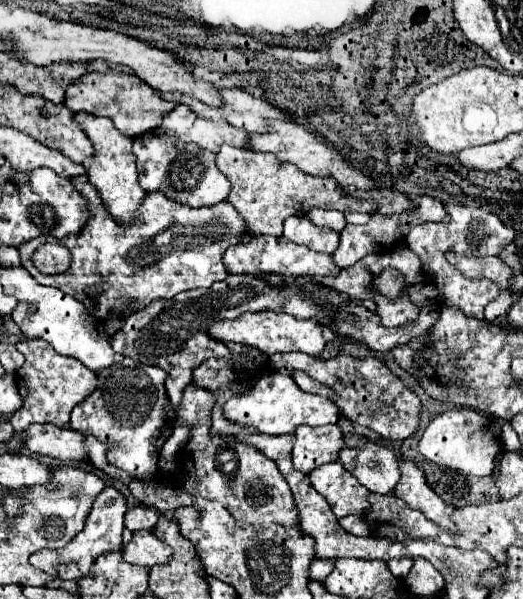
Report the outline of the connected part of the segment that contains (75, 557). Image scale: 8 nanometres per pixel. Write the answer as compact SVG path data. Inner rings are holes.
M107 486L97 498L95 504L91 508L91 514L87 518L87 524L83 528L83 532L79 532L61 552L37 552L33 554L29 560L33 566L37 568L45 568L45 572L55 574L55 566L59 564L69 564L75 562L83 574L89 574L89 566L97 560L99 554L111 552L121 548L121 534L123 534L123 516L127 512L127 504L125 504L125 496L115 490L113 486Z

